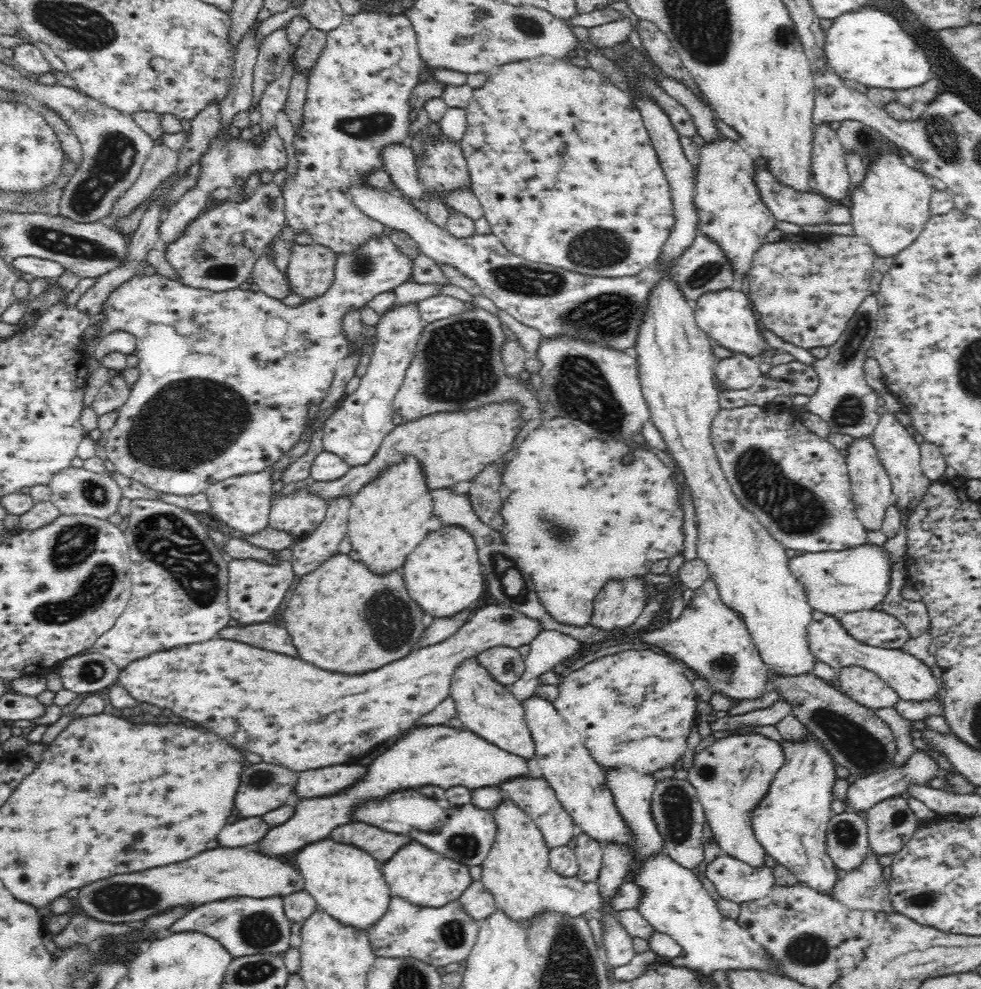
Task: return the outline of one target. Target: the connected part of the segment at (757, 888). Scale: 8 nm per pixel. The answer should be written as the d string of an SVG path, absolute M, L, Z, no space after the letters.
M730 855L717 856L701 871L723 899L736 903L766 898L776 885L772 868L752 868L745 862L730 858Z

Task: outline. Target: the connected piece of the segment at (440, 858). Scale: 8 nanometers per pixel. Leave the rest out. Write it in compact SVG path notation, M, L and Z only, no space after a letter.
M416 841L402 845L387 861L382 862L381 873L392 897L426 907L446 906L447 902L457 900L472 882L468 866Z

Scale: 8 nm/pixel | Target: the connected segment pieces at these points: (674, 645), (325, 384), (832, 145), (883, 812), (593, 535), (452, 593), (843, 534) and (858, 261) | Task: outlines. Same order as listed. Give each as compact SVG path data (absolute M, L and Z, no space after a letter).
M708 579L685 604L678 610L678 618L670 618L660 629L646 632L639 641L655 645L682 666L689 666L706 686L723 696L743 702L758 701L767 691L769 668L762 662L741 616L720 600L716 585Z
M380 235L371 238L352 252L336 257L334 280L322 296L292 307L284 305L280 300L268 296L262 291L241 290L239 287L232 287L225 291L206 290L202 287L186 286L180 281L166 276L138 274L132 280L128 280L126 284L122 284L120 288L116 288L106 298L106 302L102 304L104 320L100 320L100 328L96 324L91 324L85 328L81 336L84 341L88 342L95 336L100 337L114 333L116 330L123 330L132 334L136 339L133 354L139 358L138 365L135 367L139 375L134 384L131 385L128 402L118 408L118 420L116 420L114 428L102 432L102 436L105 438L104 448L108 455L107 460L114 465L115 474L134 479L160 494L190 496L208 491L213 483L225 478L264 472L298 443L311 422L311 419L308 418L310 404L320 403L326 398L328 388L332 384L332 378L334 378L334 369L343 358L352 352L350 341L346 340L347 336L341 327L341 320L345 314L350 311L359 312L362 308L367 307L366 304L376 294L388 291L395 292L398 285L411 281L409 278L411 277L413 260L414 258L408 258L402 254L388 237Z
M815 125L811 148L811 180L813 192L824 198L840 200L853 188L848 176L847 153L830 125Z
M900 795L877 802L864 817L869 846L877 856L896 854L918 826L918 817Z
M540 422L540 426L535 430L530 430L530 434L526 438L520 438L516 442L516 450L512 456L508 458L512 466L506 466L500 480L502 480L502 520L504 526L499 533L503 536L503 540L514 554L518 555L518 564L524 571L524 574L530 577L534 582L535 591L538 595L538 600L542 606L552 615L558 623L568 625L586 626L589 624L589 616L593 611L593 600L595 596L604 588L608 581L634 580L638 576L646 575L651 571L651 565L657 561L671 558L675 554L682 553L684 544L684 533L682 533L683 516L681 503L679 500L678 483L672 475L674 468L660 453L646 452L642 448L628 448L624 452L624 446L614 442L614 440L598 440L598 438L590 438L584 442L584 446L578 448L560 448L560 446L552 446L552 444L564 444L560 442L558 436L554 436L552 428L546 426L546 422Z
M440 525L436 532L430 531L410 550L400 572L402 572L406 593L417 604L418 609L429 614L430 617L448 618L476 606L478 599L484 596L486 582L480 568L482 567L478 561L477 546L473 536L458 525Z
M746 405L741 407L730 407L729 409L723 408L714 415L712 419L712 447L714 447L715 458L718 459L722 474L727 480L727 484L730 485L730 491L732 495L740 501L740 505L750 512L755 517L755 520L761 522L763 527L767 530L767 533L777 540L786 549L791 548L798 553L803 552L818 552L818 551L841 551L851 549L857 546L862 546L867 543L866 533L867 530L863 528L861 522L859 522L856 513L854 512L854 501L851 498L850 481L847 467L846 457L840 454L839 450L831 445L826 438L816 437L814 432L808 431L802 421L797 416L798 412L772 412L772 410L766 410L764 407L758 405Z
M802 232L802 236L790 236L786 240L780 240L780 242L774 242L774 244L762 244L759 249L753 254L751 258L752 268L750 274L748 274L748 297L750 305L753 307L755 316L762 321L763 326L774 332L796 346L810 350L816 347L826 347L833 345L840 337L844 336L843 332L846 331L847 322L850 317L857 311L857 306L862 302L863 298L868 295L874 295L874 292L870 289L870 277L873 272L872 263L878 256L870 250L868 243L864 241L864 238L858 235L846 235L846 236L820 236L820 233L806 233Z

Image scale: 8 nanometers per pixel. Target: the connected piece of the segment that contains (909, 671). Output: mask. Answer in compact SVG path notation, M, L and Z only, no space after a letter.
M813 609L812 618L807 624L807 637L810 650L818 661L825 662L836 671L850 665L867 668L874 674L880 676L882 680L885 680L896 691L900 699L910 700L911 702L930 702L930 699L935 699L937 697L938 691L942 692L942 683L940 683L940 680L935 680L931 675L929 667L921 660L904 652L902 649L883 649L860 643L858 639L850 636L841 625L841 621L832 615L824 614L823 612Z

